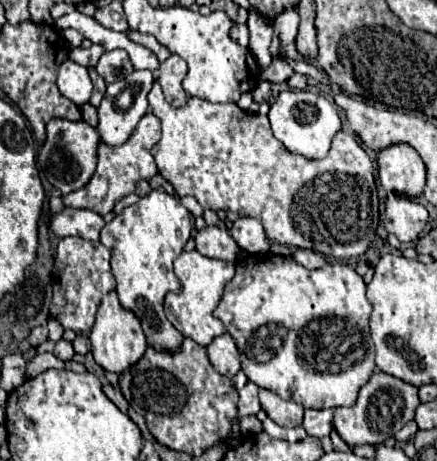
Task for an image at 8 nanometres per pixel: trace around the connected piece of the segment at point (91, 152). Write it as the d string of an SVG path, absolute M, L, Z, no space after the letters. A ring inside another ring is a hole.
M52 118L46 124L46 140L38 154L38 166L42 168L48 182L52 186L56 186L58 190L62 190L62 194L66 196L66 194L86 186L86 182L92 178L92 174L96 170L98 144L100 144L100 136L96 132L96 128L92 128L84 120L74 122L74 120L66 120L66 118Z

